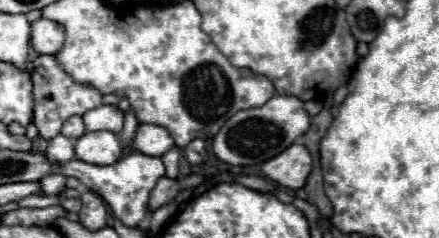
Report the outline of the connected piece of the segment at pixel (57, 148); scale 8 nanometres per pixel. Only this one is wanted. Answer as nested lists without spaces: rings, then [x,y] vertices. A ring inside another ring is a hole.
[[[62,134],[54,136],[50,142],[48,142],[48,148],[44,150],[46,158],[50,162],[56,162],[56,164],[64,164],[68,160],[74,158],[74,142]]]

